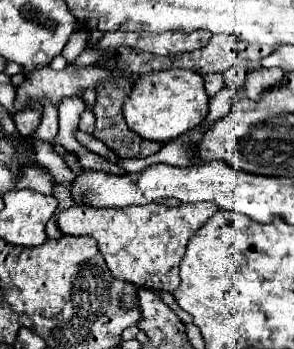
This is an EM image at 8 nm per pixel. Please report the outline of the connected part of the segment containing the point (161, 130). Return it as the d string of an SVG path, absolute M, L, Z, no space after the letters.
M189 69L149 71L135 77L129 95L123 101L123 117L131 131L149 141L171 141L195 129L207 117L209 95L203 87L203 77Z

